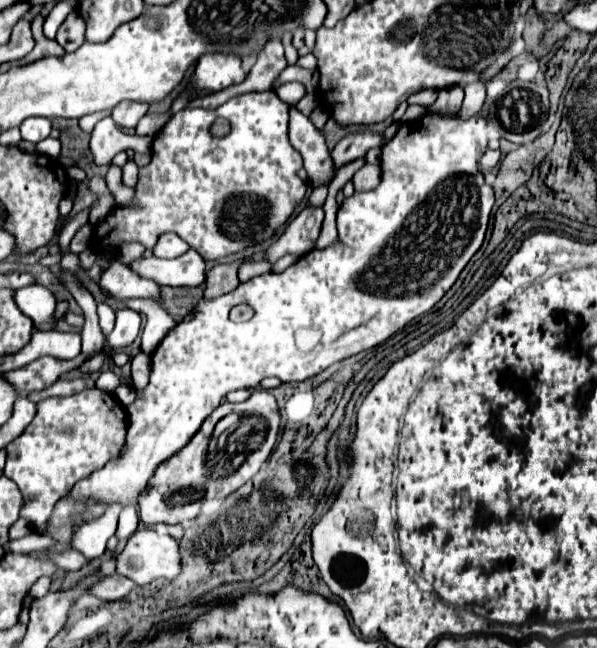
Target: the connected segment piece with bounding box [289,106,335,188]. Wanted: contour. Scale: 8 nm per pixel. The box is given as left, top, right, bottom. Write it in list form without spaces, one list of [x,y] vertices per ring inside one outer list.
[[[295,106],[289,108],[289,114],[291,114],[289,138],[291,138],[291,144],[303,156],[303,168],[307,170],[309,184],[313,188],[329,186],[335,176],[335,170],[333,170],[329,150],[325,146],[323,134]]]

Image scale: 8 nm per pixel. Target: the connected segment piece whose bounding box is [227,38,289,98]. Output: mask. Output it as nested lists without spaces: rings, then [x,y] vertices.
[[[271,38],[265,48],[261,50],[261,54],[257,54],[257,62],[253,64],[251,72],[247,74],[247,80],[243,80],[241,86],[231,86],[227,88],[227,92],[233,96],[237,94],[245,94],[245,92],[263,92],[263,90],[271,90],[273,80],[279,76],[279,72],[283,68],[287,68],[287,60],[283,56],[283,44],[281,38]]]

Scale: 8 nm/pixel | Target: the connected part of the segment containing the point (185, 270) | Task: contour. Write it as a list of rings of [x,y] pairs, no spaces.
[[[193,250],[173,260],[143,256],[131,262],[129,268],[161,286],[199,286],[205,282],[205,260]]]

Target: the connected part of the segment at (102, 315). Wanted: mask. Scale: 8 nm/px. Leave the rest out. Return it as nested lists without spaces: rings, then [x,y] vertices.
[[[98,303],[97,313],[99,313],[101,332],[103,332],[103,336],[107,336],[113,330],[113,326],[115,326],[115,312],[107,306],[107,303]]]

